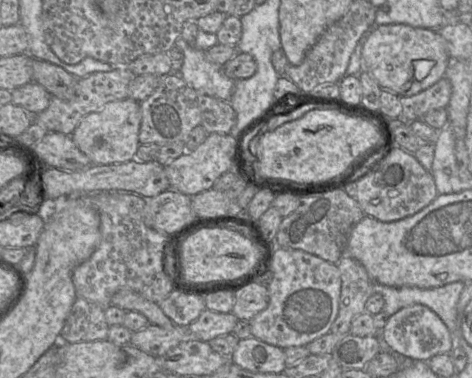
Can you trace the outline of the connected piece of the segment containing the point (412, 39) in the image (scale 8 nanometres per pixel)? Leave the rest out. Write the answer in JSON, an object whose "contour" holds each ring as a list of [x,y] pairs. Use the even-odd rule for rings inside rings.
{"contour":[[[406,24],[378,26],[362,48],[363,71],[367,71],[383,90],[399,97],[410,97],[431,87],[444,77],[450,57],[442,36],[433,29]]]}

